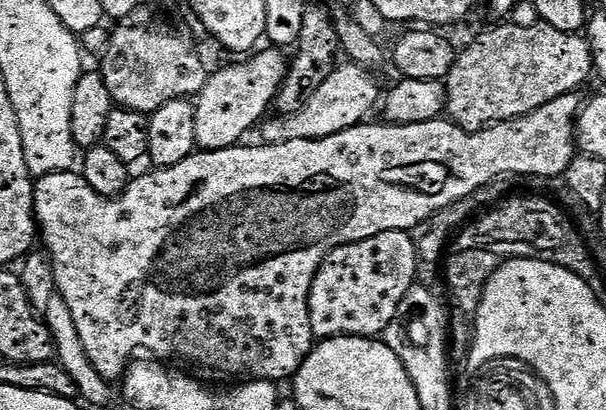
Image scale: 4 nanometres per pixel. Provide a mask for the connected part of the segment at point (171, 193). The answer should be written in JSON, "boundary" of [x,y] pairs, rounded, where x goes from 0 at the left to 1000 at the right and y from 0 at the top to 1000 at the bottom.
{"boundary":[[[949,227],[917,237],[904,256],[891,256],[865,285],[840,290],[830,300],[814,300],[795,320],[769,320],[754,310],[741,288],[724,285],[700,295],[693,305],[639,305],[635,298],[599,295],[589,310],[576,310],[548,334],[510,339],[508,344],[469,344],[467,349],[432,349],[426,359],[371,359],[361,368],[335,368],[310,380],[297,402],[248,412],[243,427],[216,434],[201,468],[186,480],[158,471],[152,451],[127,415],[94,417],[68,429],[56,449],[56,529],[66,556],[66,583],[76,590],[73,605],[89,651],[96,717],[119,754],[119,783],[125,783],[125,812],[139,841],[139,861],[152,880],[158,910],[178,929],[200,927],[208,898],[229,863],[239,861],[261,880],[295,876],[360,915],[394,915],[394,927],[449,924],[477,927],[495,900],[521,834],[512,780],[512,707],[515,685],[528,646],[545,620],[576,593],[601,588],[642,563],[682,566],[693,539],[713,529],[726,510],[785,471],[799,451],[827,439],[827,427],[883,427],[906,441],[932,429],[937,402],[950,376],[947,302],[960,266],[962,234]]]}

